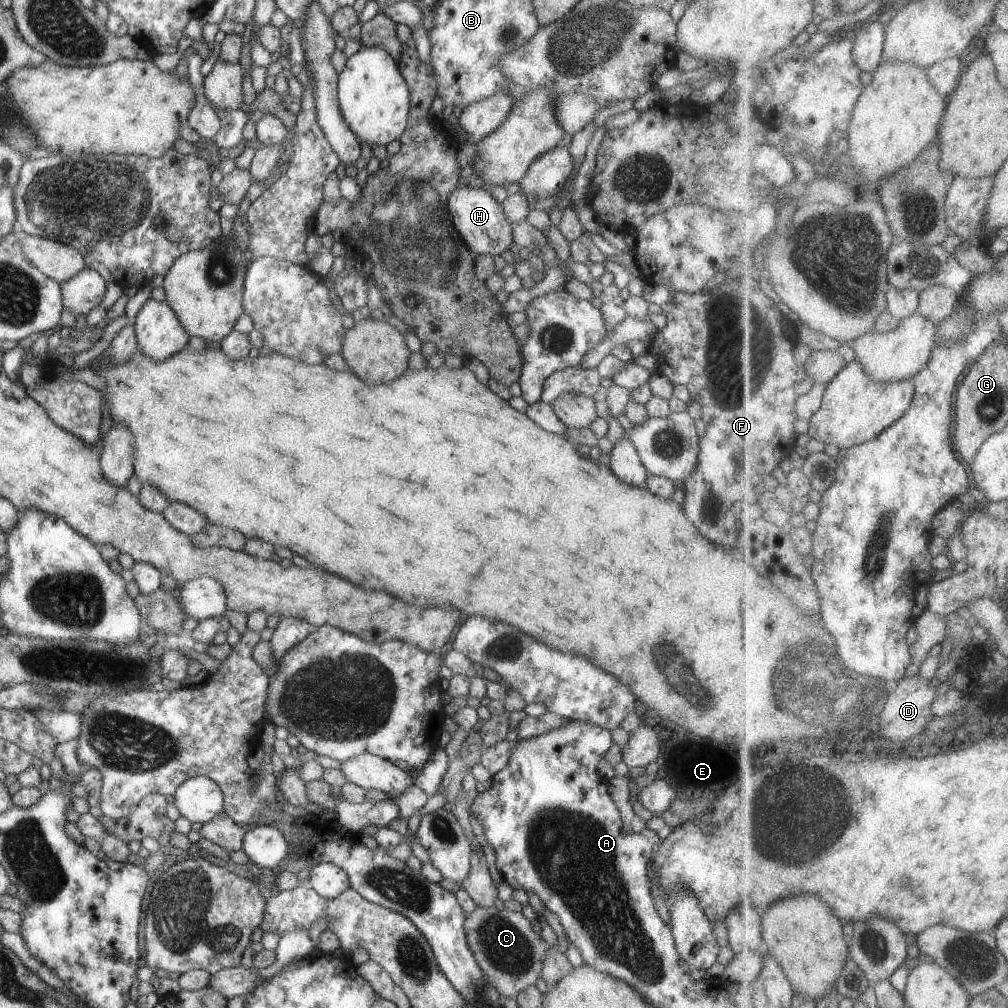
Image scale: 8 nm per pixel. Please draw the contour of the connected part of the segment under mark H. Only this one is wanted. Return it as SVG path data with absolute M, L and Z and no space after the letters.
M459 185L449 196L451 223L466 246L476 255L501 255L513 242L513 230L506 220L502 204L497 202L486 191Z

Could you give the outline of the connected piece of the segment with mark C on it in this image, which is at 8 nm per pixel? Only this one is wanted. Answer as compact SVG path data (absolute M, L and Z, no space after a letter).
M474 905L464 921L465 935L474 960L478 963L485 980L503 997L516 1000L529 986L541 977L548 944L533 929L531 922L508 909L496 909Z

